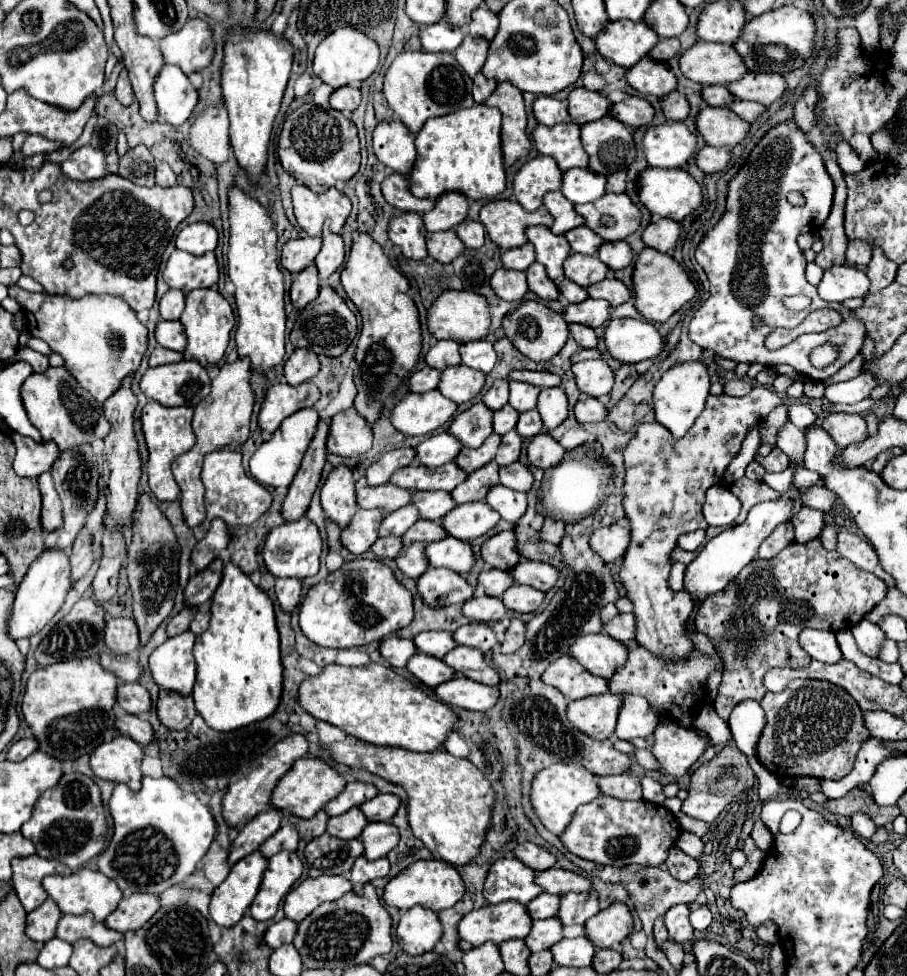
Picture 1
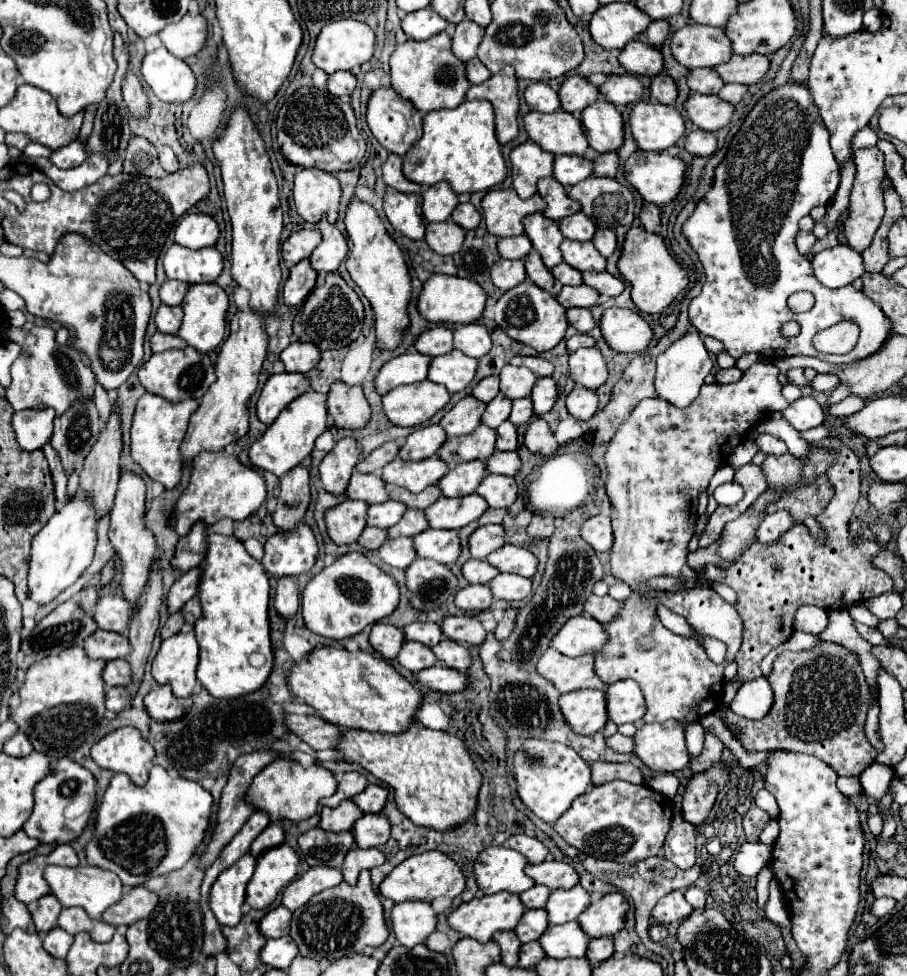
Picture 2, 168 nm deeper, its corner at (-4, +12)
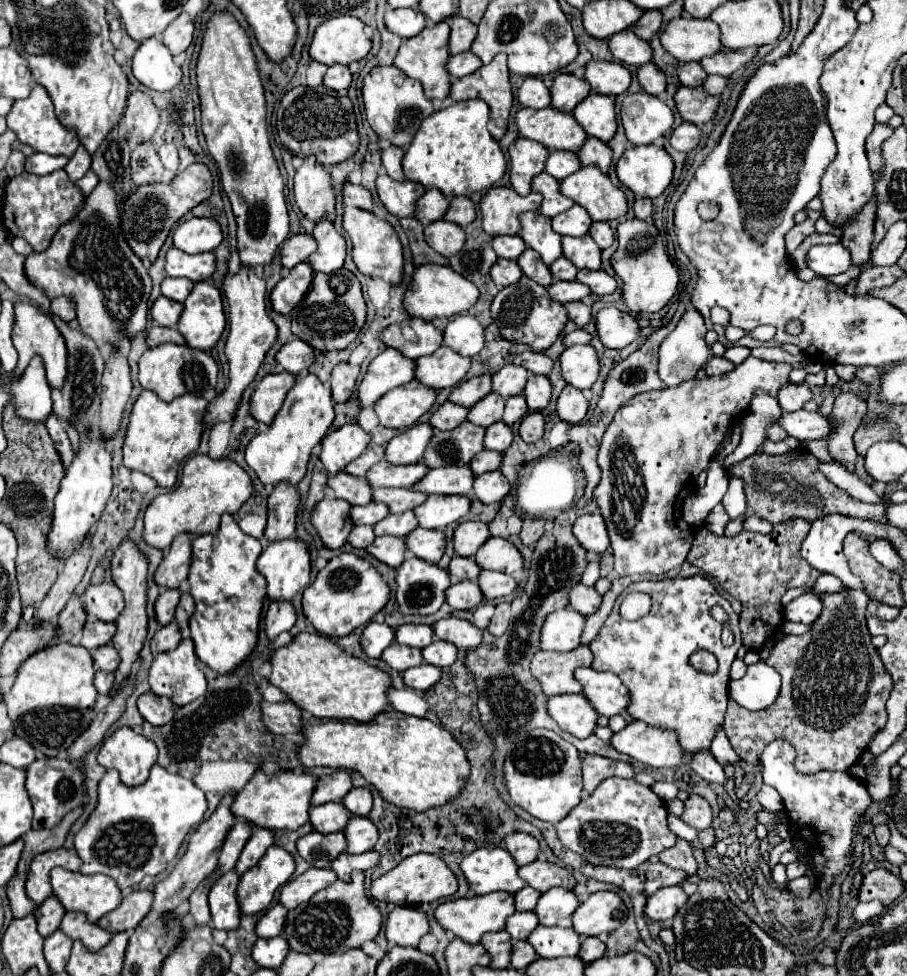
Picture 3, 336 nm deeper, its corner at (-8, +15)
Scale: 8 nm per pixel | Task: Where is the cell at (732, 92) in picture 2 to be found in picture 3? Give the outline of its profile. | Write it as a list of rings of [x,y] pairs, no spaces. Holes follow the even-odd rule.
[[[708,75],[706,81],[702,83],[702,89],[708,91],[708,93],[712,93],[712,95],[720,95],[724,91],[724,87],[726,87],[726,81],[728,79],[724,79],[720,75]]]

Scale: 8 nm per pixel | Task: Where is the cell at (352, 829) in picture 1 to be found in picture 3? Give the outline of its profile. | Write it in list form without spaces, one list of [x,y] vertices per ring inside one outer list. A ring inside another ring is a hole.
[[[324,803],[318,807],[310,807],[310,823],[318,833],[336,833],[342,831],[348,823],[350,813],[342,803]]]

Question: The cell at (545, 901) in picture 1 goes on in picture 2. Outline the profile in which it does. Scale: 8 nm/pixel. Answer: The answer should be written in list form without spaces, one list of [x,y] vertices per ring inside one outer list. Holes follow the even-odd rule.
[[[538,884],[538,886],[522,892],[522,894],[520,894],[520,900],[524,902],[526,908],[544,908],[546,902],[548,902],[550,892],[552,892],[550,888],[544,888],[544,886]]]

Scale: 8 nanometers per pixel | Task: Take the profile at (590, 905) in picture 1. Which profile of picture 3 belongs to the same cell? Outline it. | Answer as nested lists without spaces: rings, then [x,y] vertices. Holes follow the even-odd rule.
[[[550,889],[546,893],[540,895],[540,901],[534,909],[534,913],[538,915],[540,925],[556,925],[558,919],[562,917],[570,917],[578,907],[578,899],[572,891],[566,889]]]

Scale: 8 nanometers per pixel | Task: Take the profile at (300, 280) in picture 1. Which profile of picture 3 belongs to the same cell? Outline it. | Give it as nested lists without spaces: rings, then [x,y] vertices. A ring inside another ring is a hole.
[[[298,263],[294,269],[290,269],[290,275],[282,279],[270,295],[272,309],[280,315],[288,315],[308,291],[312,277],[314,277],[314,271],[310,263]]]

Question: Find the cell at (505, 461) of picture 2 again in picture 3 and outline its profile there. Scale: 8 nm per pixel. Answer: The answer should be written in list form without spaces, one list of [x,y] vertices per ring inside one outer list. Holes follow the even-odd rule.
[[[480,451],[476,453],[476,457],[468,463],[468,467],[472,469],[474,475],[482,475],[482,473],[488,473],[488,471],[494,471],[500,467],[500,461],[502,461],[502,455],[496,453],[496,451]]]

